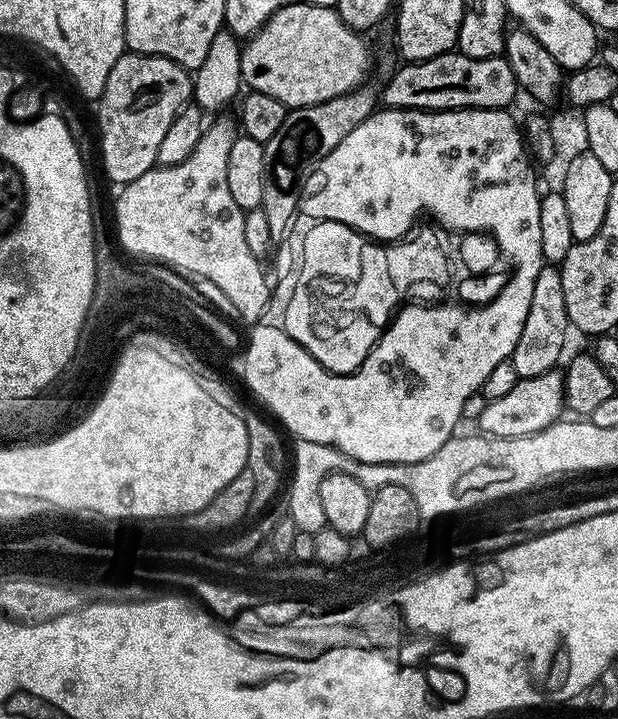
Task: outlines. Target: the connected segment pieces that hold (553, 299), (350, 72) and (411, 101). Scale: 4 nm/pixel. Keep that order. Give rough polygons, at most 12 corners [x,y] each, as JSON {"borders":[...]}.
{"borders":[[[546,264],[511,358],[520,378],[551,371],[570,325],[562,276]],[[282,6],[240,78],[289,110],[367,81],[372,52],[335,7]],[[503,55],[401,63],[384,108],[499,108],[518,95]]]}

